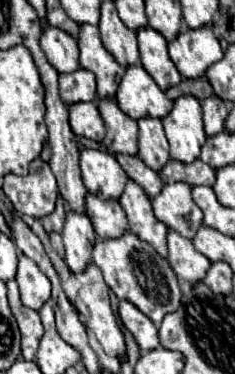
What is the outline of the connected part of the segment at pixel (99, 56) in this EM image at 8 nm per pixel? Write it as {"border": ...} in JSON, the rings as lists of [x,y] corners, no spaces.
{"border":[[[79,25],[79,51],[81,67],[93,71],[97,77],[97,95],[113,99],[125,69],[103,47],[95,25]]]}

